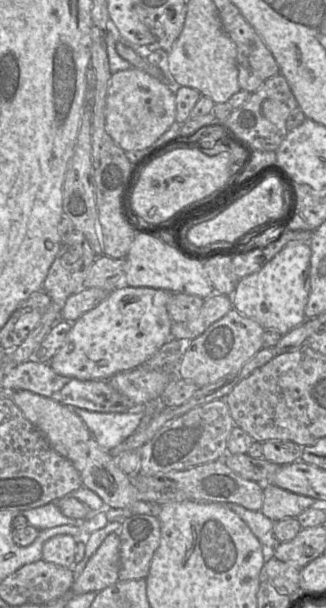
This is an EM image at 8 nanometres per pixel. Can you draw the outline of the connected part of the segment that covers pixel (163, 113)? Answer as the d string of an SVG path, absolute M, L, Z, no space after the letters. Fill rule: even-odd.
M135 67L112 74L106 99L105 127L124 151L149 148L176 122L175 118L175 92L167 82Z

